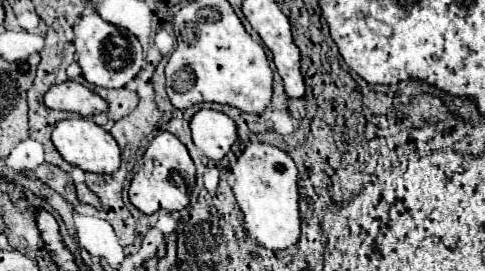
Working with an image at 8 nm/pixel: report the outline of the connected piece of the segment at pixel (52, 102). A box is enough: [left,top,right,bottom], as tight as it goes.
[45,81,107,117]

